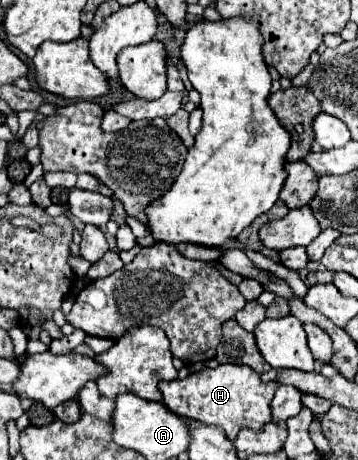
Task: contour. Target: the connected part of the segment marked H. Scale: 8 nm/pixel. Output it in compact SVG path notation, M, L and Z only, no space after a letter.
M218 365L216 369L200 369L196 373L190 373L186 379L174 379L174 381L160 381L158 389L162 393L164 405L188 419L202 421L206 425L218 425L224 429L228 439L236 437L236 431L242 427L252 427L258 431L258 427L264 427L270 421L270 401L276 391L278 383L260 383L260 377L256 371L244 365Z

